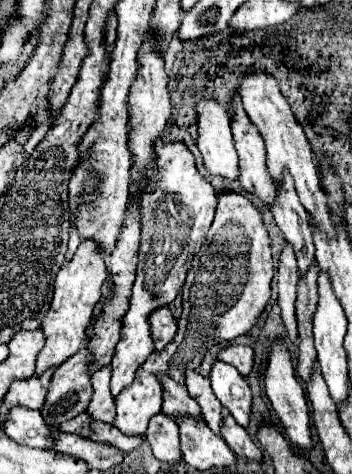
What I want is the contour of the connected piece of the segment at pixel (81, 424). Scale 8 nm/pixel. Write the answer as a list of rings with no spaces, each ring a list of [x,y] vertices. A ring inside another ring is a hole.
[[[81,412],[81,414],[77,414],[73,420],[69,420],[69,422],[61,424],[61,426],[59,426],[59,430],[61,430],[61,432],[73,432],[73,434],[89,436],[91,422],[93,422],[93,418],[91,418],[87,412]]]

